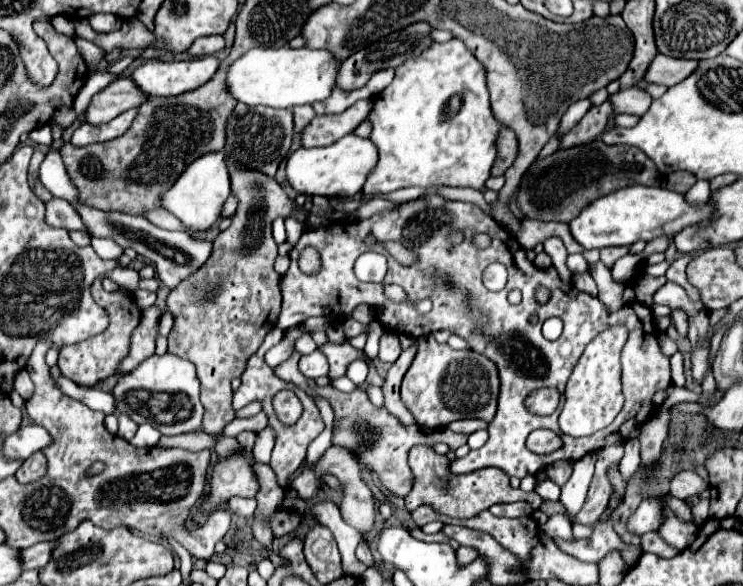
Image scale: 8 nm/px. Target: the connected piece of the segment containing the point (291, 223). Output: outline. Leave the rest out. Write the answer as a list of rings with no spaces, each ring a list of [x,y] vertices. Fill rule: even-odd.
[[[285,219],[285,227],[287,227],[287,241],[291,245],[295,245],[299,241],[299,237],[303,235],[305,225],[299,223],[299,221],[295,221],[295,219]]]

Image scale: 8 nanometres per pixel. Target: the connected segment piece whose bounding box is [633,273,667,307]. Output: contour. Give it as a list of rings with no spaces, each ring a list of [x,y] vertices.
[[[647,273],[639,275],[635,279],[635,283],[633,283],[633,291],[635,291],[637,301],[643,303],[643,305],[647,305],[647,307],[651,307],[653,305],[653,293],[659,287],[663,287],[665,281],[667,281],[665,277],[653,277],[653,275],[647,275]]]

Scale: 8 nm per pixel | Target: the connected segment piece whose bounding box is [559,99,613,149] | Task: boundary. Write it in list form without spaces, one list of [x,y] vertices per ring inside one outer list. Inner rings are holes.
[[[607,99],[603,105],[593,107],[593,109],[579,121],[577,127],[573,127],[567,135],[561,137],[559,149],[569,149],[569,147],[573,147],[573,145],[583,145],[585,141],[597,139],[597,137],[605,131],[605,127],[607,127],[607,123],[609,123],[611,117],[613,117],[613,105],[611,105],[611,101]]]

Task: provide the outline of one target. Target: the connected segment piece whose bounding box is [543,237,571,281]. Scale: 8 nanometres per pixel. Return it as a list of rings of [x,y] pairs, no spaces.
[[[549,237],[549,239],[543,243],[543,247],[545,247],[545,253],[553,259],[553,267],[559,271],[561,279],[563,279],[563,281],[571,281],[571,273],[569,273],[569,269],[565,267],[567,249],[563,247],[563,241],[561,241],[559,237]]]

